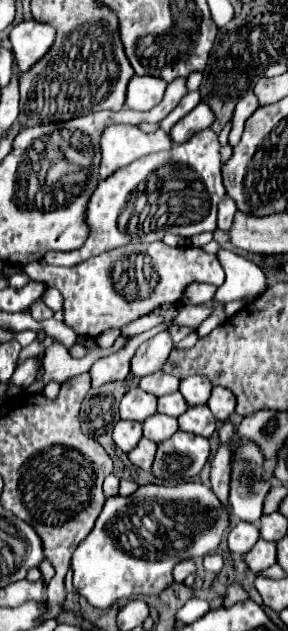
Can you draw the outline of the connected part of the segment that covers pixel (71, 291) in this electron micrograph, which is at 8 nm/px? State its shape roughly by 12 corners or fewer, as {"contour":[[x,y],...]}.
{"contour":[[128,244],[72,268],[30,262],[90,338],[192,282],[222,284],[214,254]]}

